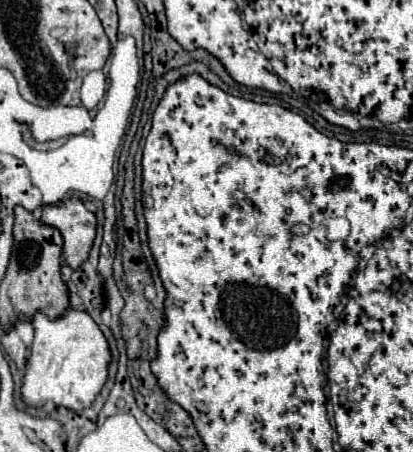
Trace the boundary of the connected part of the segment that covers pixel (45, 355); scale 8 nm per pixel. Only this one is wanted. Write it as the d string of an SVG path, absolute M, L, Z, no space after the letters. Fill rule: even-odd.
M68 308L58 320L50 320L38 312L32 318L32 326L36 336L22 378L22 402L30 408L40 408L46 402L54 402L68 410L88 408L106 384L110 364L108 342L96 322L86 312Z

